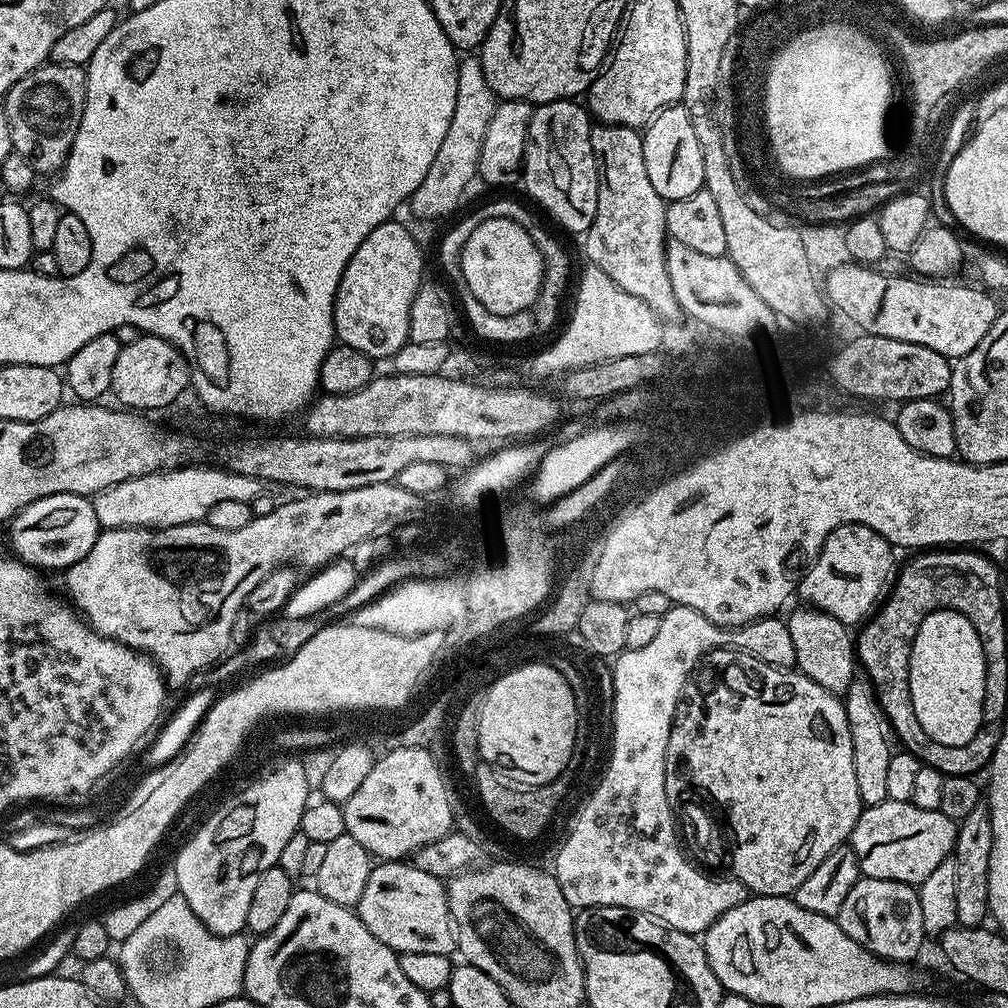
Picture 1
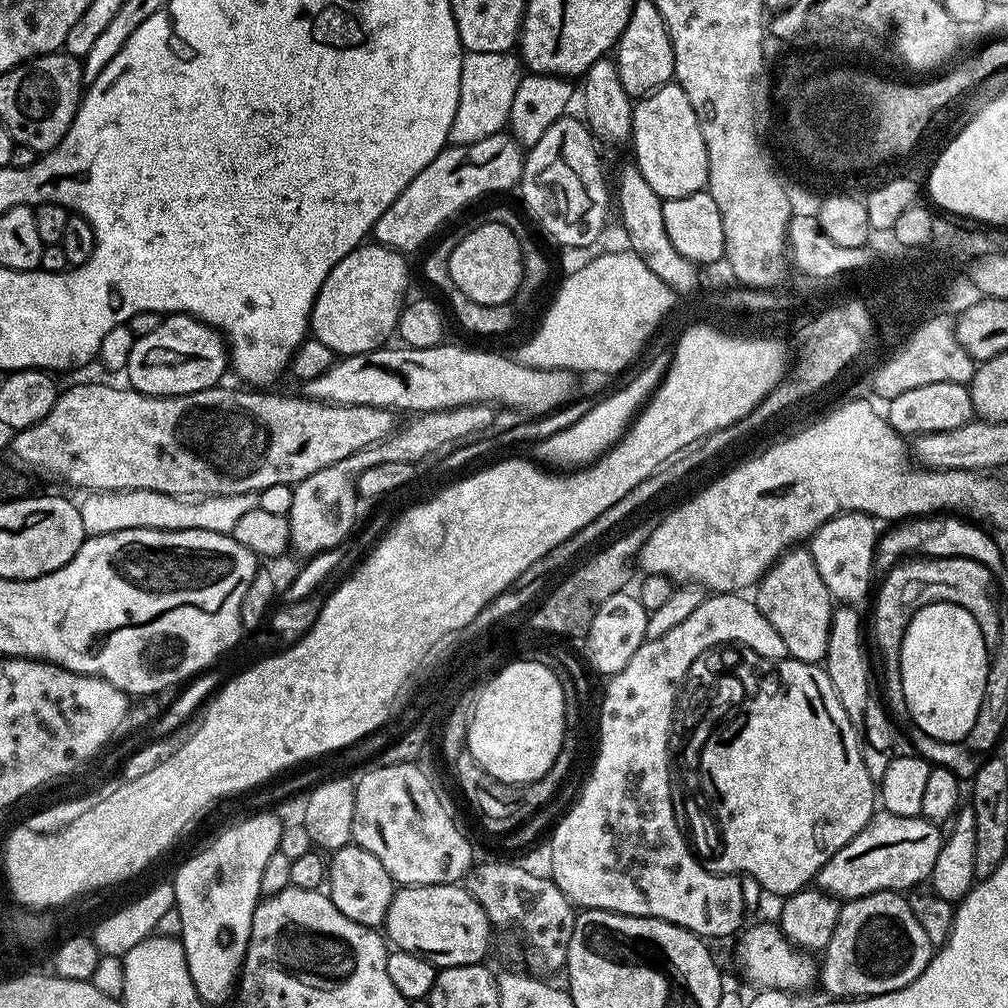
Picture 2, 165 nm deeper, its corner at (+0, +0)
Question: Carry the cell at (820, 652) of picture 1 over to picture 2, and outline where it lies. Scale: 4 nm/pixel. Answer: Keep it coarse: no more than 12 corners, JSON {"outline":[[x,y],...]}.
{"outline":[[807,547],[785,552],[754,599],[791,659],[828,653],[834,601]]}

